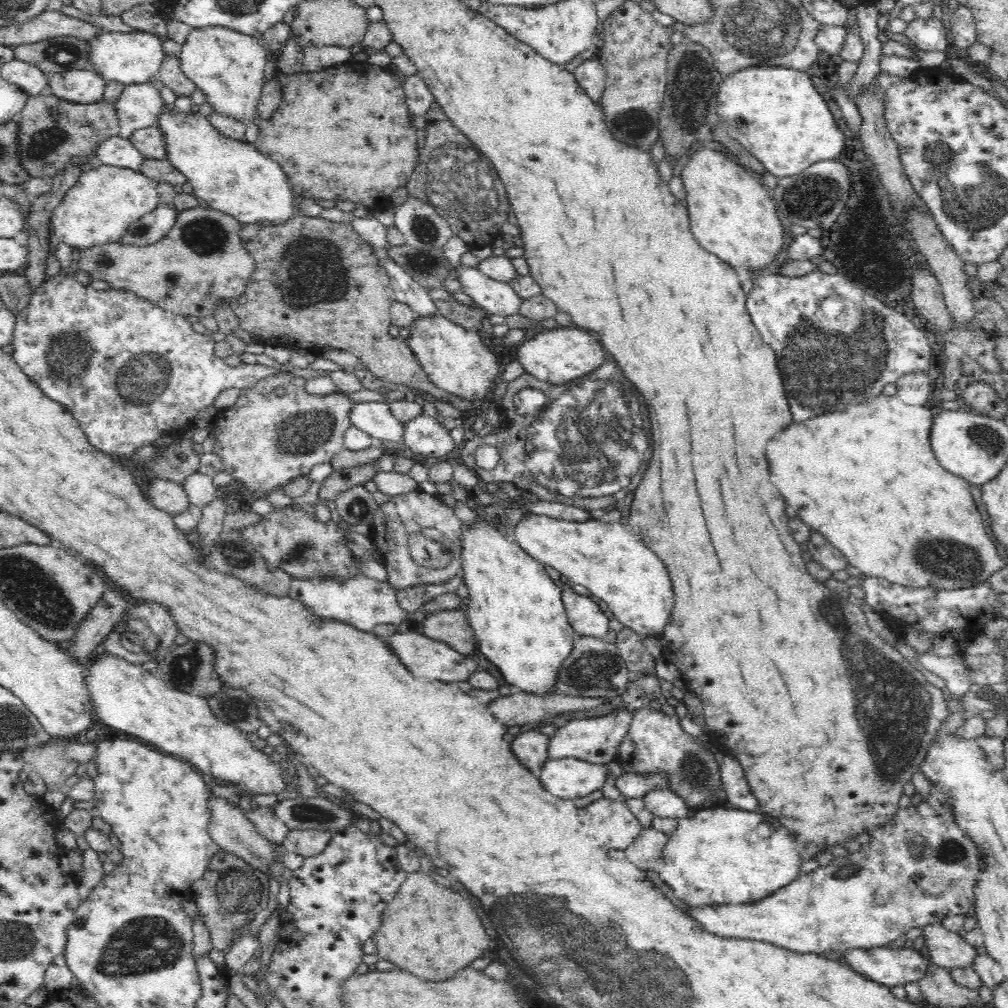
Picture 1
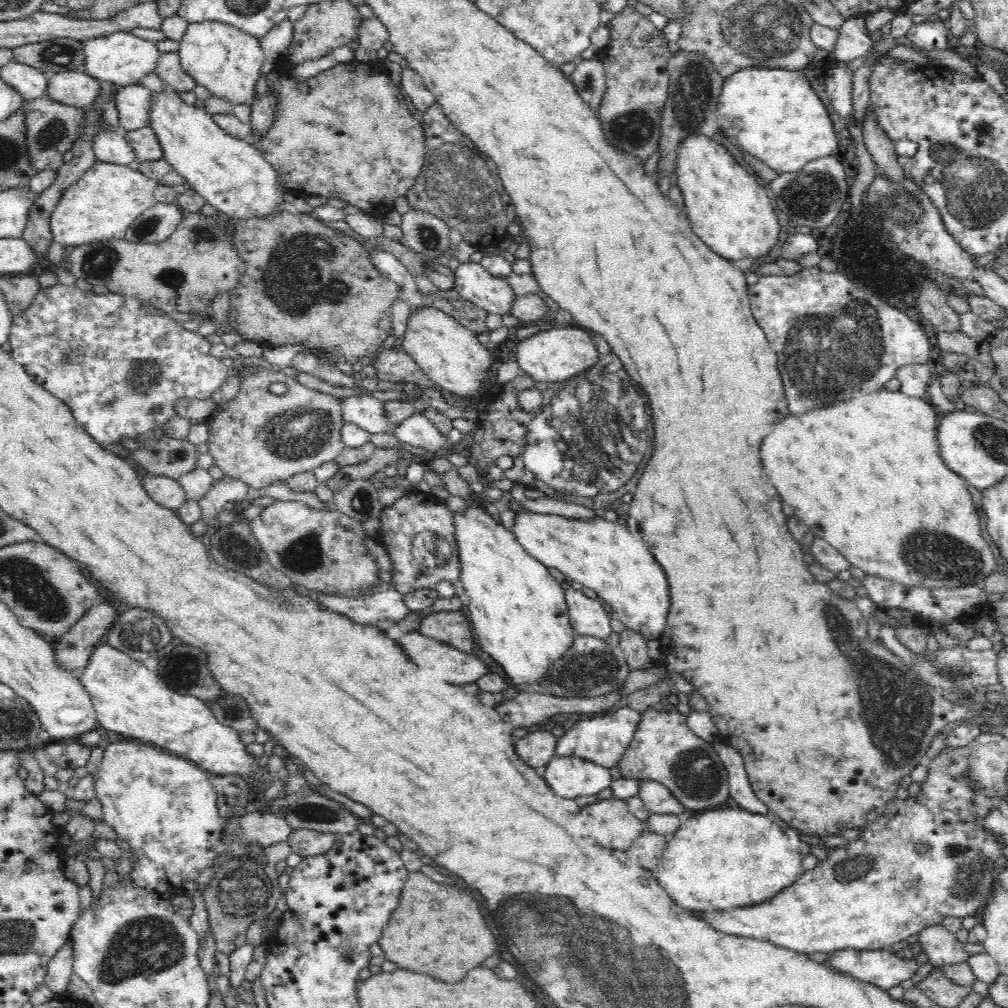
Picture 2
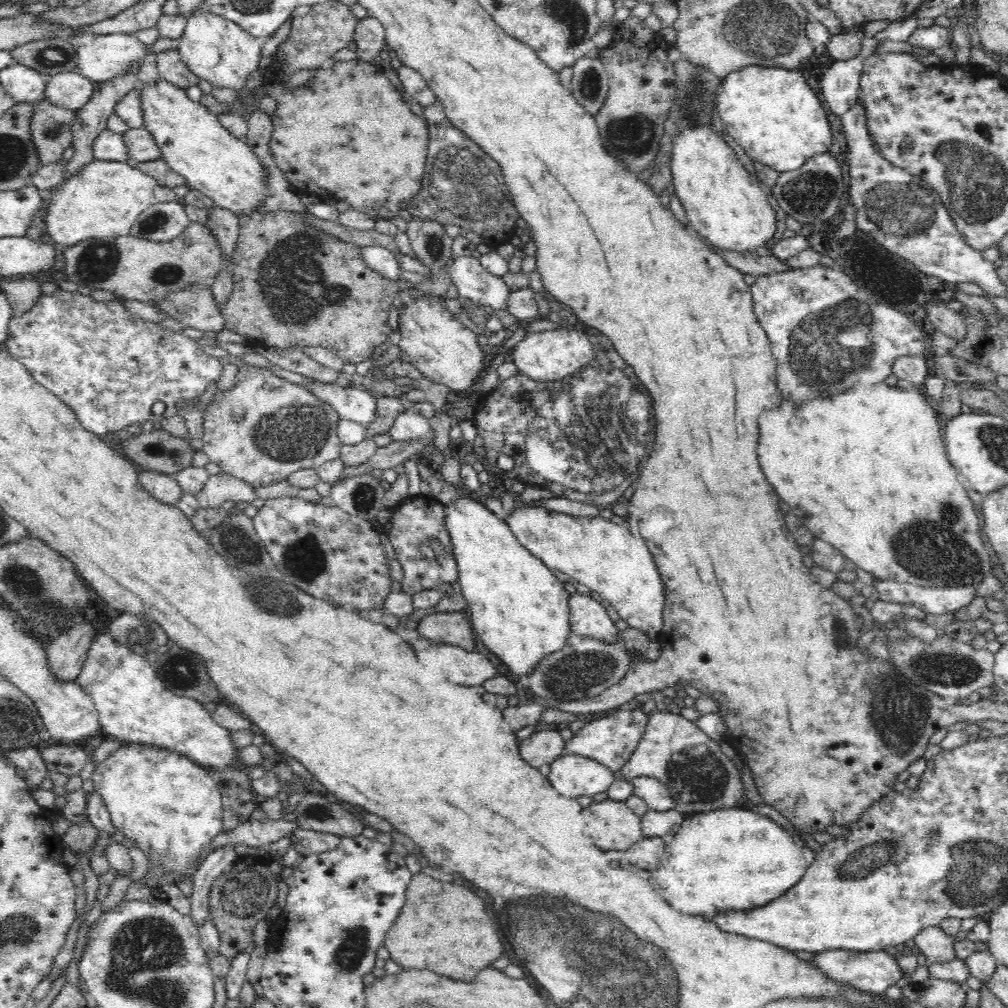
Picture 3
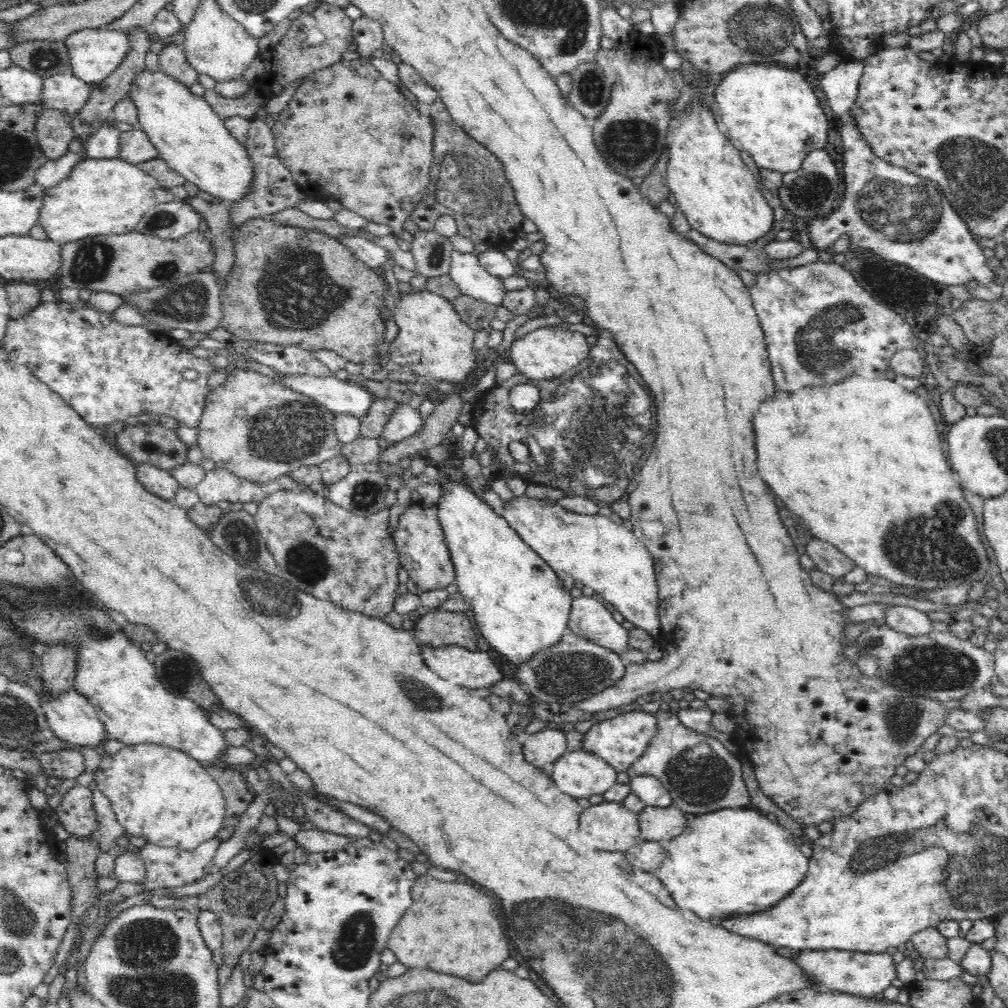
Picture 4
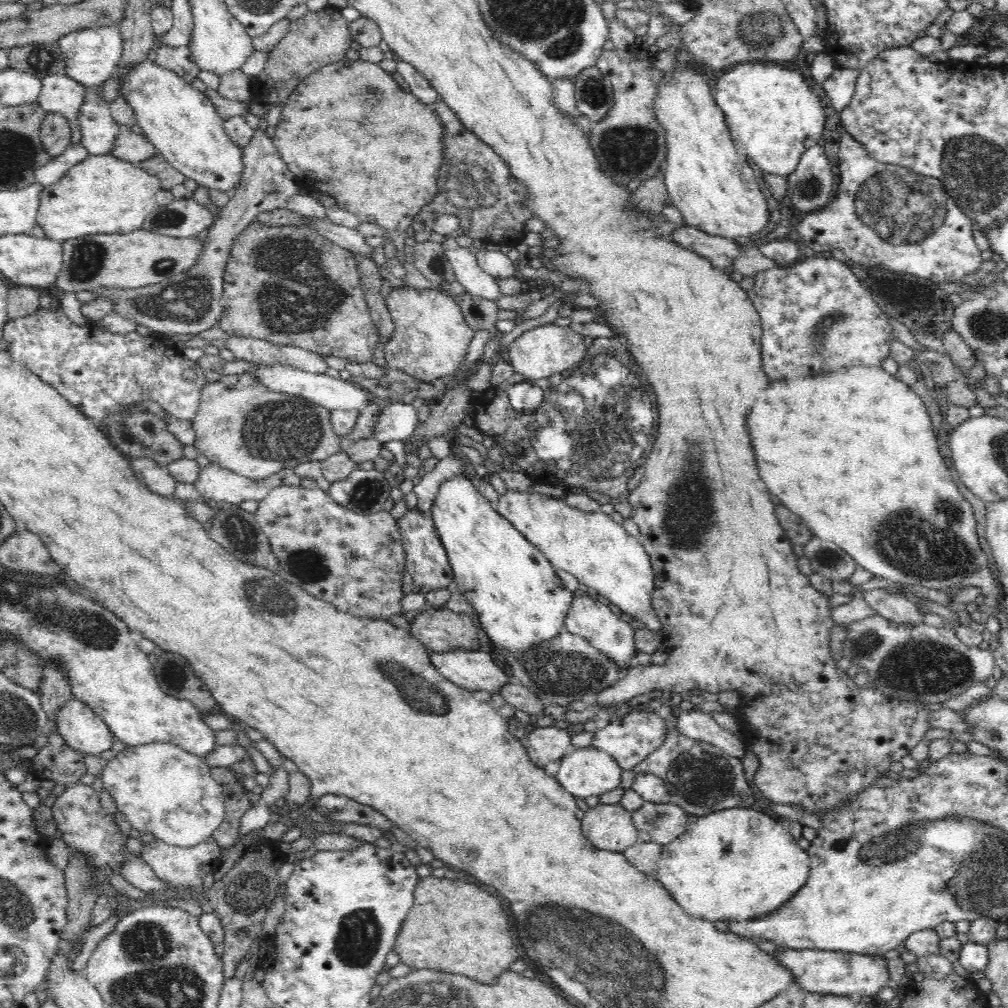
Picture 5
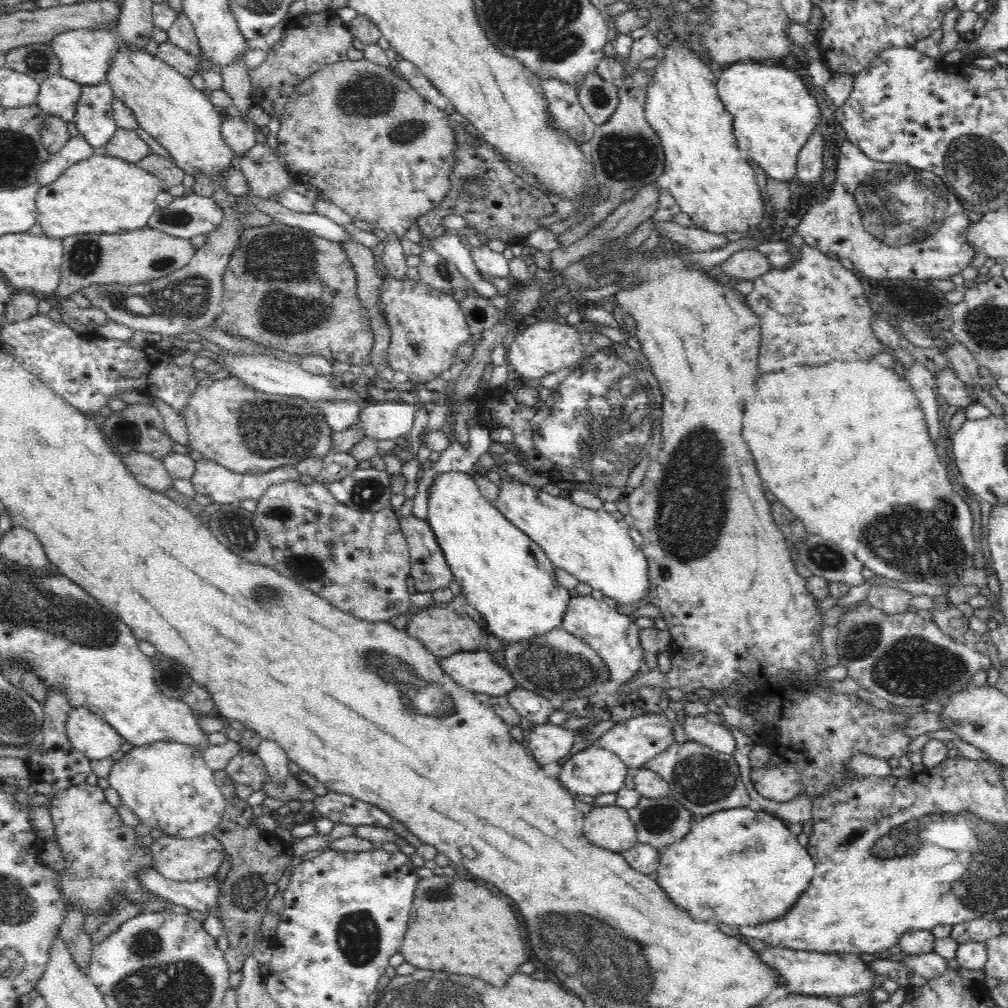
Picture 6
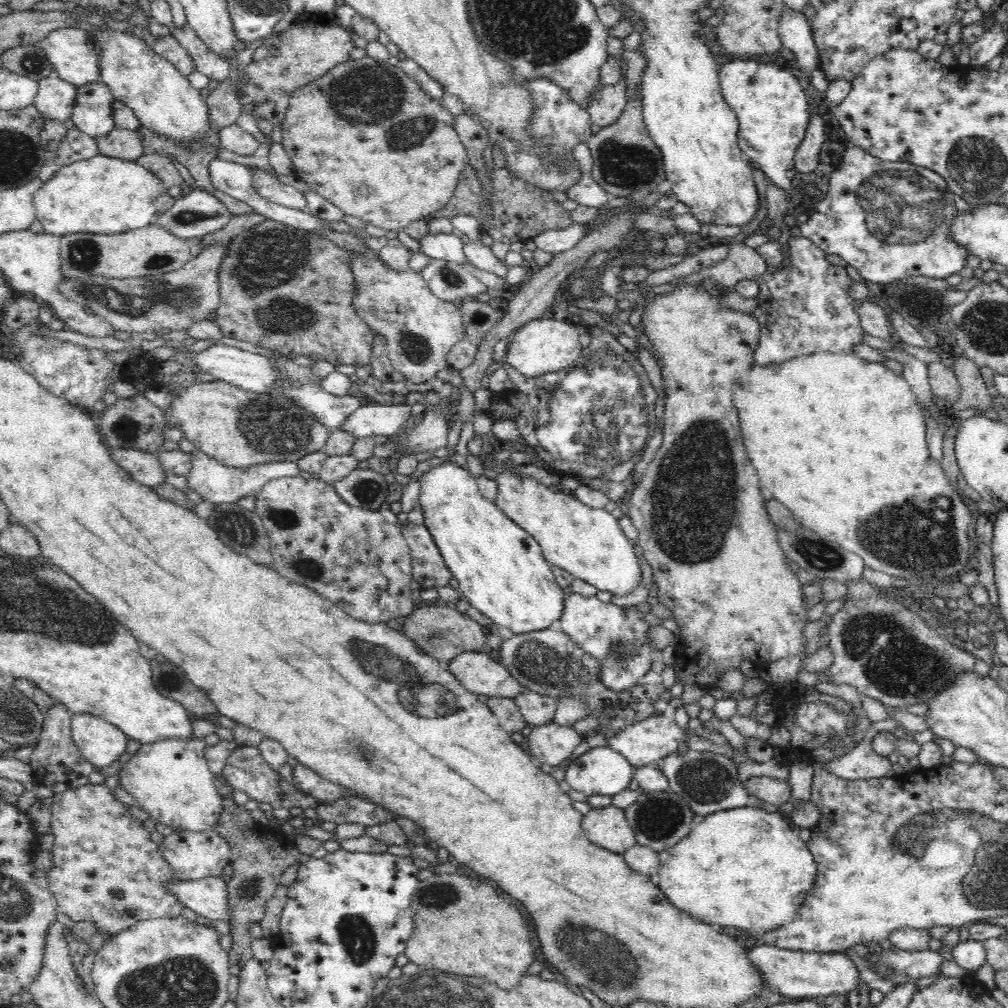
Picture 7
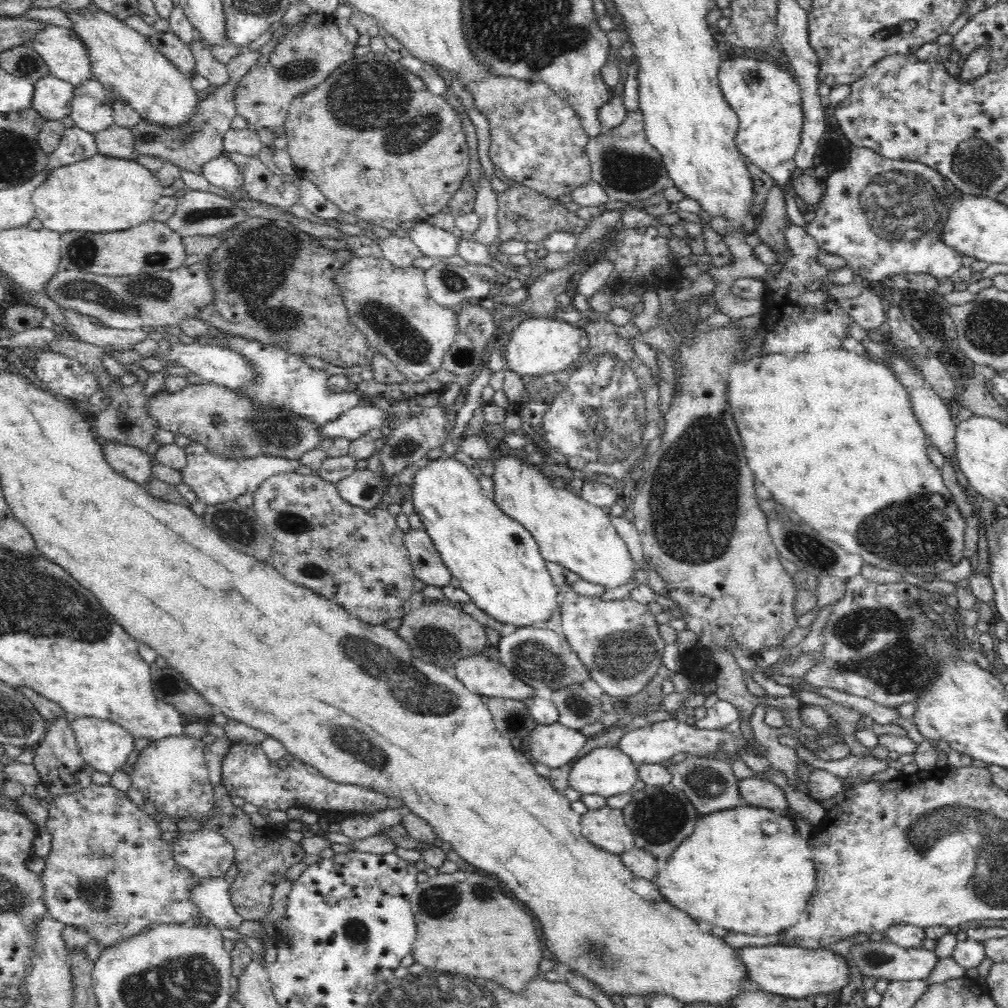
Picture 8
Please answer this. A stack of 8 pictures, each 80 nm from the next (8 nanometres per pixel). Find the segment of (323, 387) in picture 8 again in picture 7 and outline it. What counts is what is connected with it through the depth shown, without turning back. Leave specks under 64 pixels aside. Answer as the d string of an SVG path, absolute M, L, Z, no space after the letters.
M280 354L278 358L268 360L271 360L275 368L279 370L279 374L281 374L281 384L277 385L266 394L272 395L272 397L294 399L294 403L298 403L304 411L312 413L330 432L337 431L340 429L340 426L344 426L344 422L348 420L348 416L355 410L358 410L363 403L363 398L355 391L352 391L346 396L333 396L332 394L328 394L328 392L322 388L322 379L312 374L310 368L297 365L293 363L290 358L282 356L282 354Z

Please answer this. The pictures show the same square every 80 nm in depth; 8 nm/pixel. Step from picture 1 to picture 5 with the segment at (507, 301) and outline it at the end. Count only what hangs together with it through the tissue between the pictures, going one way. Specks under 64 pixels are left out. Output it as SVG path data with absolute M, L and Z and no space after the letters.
M452 235L445 236L442 245L452 265L456 281L465 288L466 293L494 301L503 295L498 281L480 268L476 254L470 252L469 248L460 246Z

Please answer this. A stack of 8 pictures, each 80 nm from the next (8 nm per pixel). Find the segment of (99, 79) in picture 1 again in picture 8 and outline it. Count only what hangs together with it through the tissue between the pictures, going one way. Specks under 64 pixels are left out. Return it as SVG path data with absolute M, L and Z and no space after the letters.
M50 75L35 82L32 107L45 121L62 121L71 115L70 102L74 96L73 84Z

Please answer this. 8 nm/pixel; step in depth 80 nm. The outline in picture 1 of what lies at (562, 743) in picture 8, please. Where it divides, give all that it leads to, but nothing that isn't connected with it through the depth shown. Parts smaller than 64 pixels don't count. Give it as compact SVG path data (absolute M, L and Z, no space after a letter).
M532 729L511 737L510 743L517 759L536 776L536 772L540 772L540 768L548 760L549 737Z

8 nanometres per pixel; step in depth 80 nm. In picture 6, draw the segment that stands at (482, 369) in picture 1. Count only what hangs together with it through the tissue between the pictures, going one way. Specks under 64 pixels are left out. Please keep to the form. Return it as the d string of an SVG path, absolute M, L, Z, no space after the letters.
M392 274L389 275L389 278L382 276L379 303L392 332L391 344L388 348L389 365L394 368L394 371L405 373L412 383L430 382L440 377L444 371L449 370L456 363L454 361L460 346L471 340L465 313L456 301L456 297L437 291L422 279L413 281L408 277L395 278Z

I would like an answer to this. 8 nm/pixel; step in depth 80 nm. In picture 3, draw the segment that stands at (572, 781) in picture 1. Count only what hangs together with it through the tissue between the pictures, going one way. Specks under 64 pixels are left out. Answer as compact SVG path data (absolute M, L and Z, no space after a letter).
M562 754L550 764L548 780L557 792L570 799L594 797L614 783L614 771L587 756Z

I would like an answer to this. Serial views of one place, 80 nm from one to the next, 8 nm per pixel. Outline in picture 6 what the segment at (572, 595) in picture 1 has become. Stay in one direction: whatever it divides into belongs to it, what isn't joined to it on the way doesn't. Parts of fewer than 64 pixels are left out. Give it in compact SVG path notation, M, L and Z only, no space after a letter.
M578 595L571 597L566 608L562 628L570 634L576 635L596 650L610 669L610 681L624 684L638 671L645 668L645 650L641 647L639 632L641 628L634 619L616 611L616 607L606 600L597 600L592 595Z

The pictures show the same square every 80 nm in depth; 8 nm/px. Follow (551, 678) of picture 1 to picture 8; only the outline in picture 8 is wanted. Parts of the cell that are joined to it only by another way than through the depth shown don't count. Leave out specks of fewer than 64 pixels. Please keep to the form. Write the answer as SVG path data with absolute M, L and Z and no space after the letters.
M452 456L440 457L420 465L412 485L414 512L423 522L444 564L450 569L452 576L460 580L461 588L478 608L496 620L513 624L516 628L541 626L542 622L550 620L550 616L560 609L562 595L555 586L532 533L502 512L494 500L484 495L478 477L470 471L469 466L470 464L464 465Z

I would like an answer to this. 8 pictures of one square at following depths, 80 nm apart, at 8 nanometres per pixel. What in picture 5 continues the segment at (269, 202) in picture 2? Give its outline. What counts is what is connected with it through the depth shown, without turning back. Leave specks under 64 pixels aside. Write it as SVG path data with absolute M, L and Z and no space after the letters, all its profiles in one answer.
M146 58L134 68L128 68L128 74L122 80L120 95L132 105L137 125L142 128L142 132L155 146L158 154L162 155L185 178L196 180L199 186L208 188L210 191L220 190L231 193L237 188L238 182L242 180L242 170L244 170L242 149L228 138L224 129L224 120L217 114L213 102L204 92L194 89L191 83L175 72L162 68Z

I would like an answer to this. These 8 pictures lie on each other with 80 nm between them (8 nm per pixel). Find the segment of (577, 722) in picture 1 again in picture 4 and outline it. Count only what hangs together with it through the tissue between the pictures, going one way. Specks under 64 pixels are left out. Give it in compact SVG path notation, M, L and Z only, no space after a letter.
M632 711L618 714L614 718L594 721L584 733L582 750L599 756L617 772L628 770L629 766L645 751L657 731L657 718L648 712Z

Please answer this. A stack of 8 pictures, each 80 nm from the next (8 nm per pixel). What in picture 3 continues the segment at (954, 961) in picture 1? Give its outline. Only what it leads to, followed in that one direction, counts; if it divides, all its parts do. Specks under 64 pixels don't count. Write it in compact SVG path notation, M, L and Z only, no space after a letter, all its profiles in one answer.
M939 926L920 931L914 938L917 953L924 954L929 963L944 963L956 960L955 937L947 935Z

